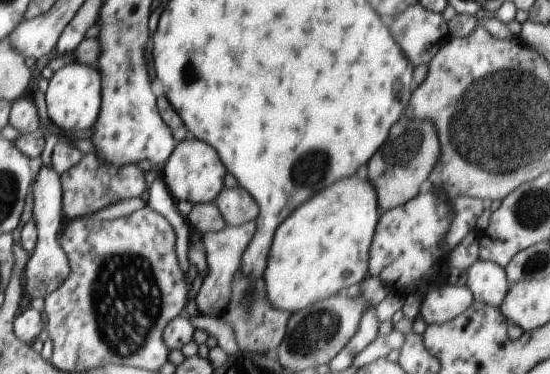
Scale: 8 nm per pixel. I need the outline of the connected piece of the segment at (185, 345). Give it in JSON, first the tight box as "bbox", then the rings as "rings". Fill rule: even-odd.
{"bbox":[164,314,197,358],"rings":[[[180,314],[166,326],[164,337],[170,349],[179,349],[186,358],[196,355],[197,345],[192,341],[196,335],[196,327],[186,314]]]}

